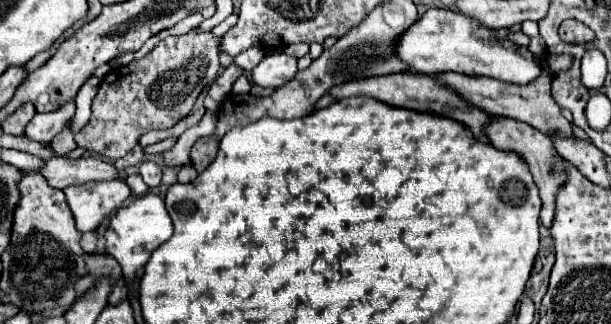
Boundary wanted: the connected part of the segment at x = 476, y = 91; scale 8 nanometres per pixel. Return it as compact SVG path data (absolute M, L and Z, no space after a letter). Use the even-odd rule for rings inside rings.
M453 72L439 74L435 78L443 80L443 84L447 84L449 88L455 88L473 106L479 106L479 108L491 112L493 116L505 116L505 118L521 120L521 122L533 126L535 130L539 130L547 136L575 138L575 134L571 130L571 122L561 116L561 108L555 104L553 96L547 88L547 80L535 80L535 84L529 84L529 86L513 86L513 84L503 84L503 82L491 80L491 78L473 78L473 76L453 74Z

